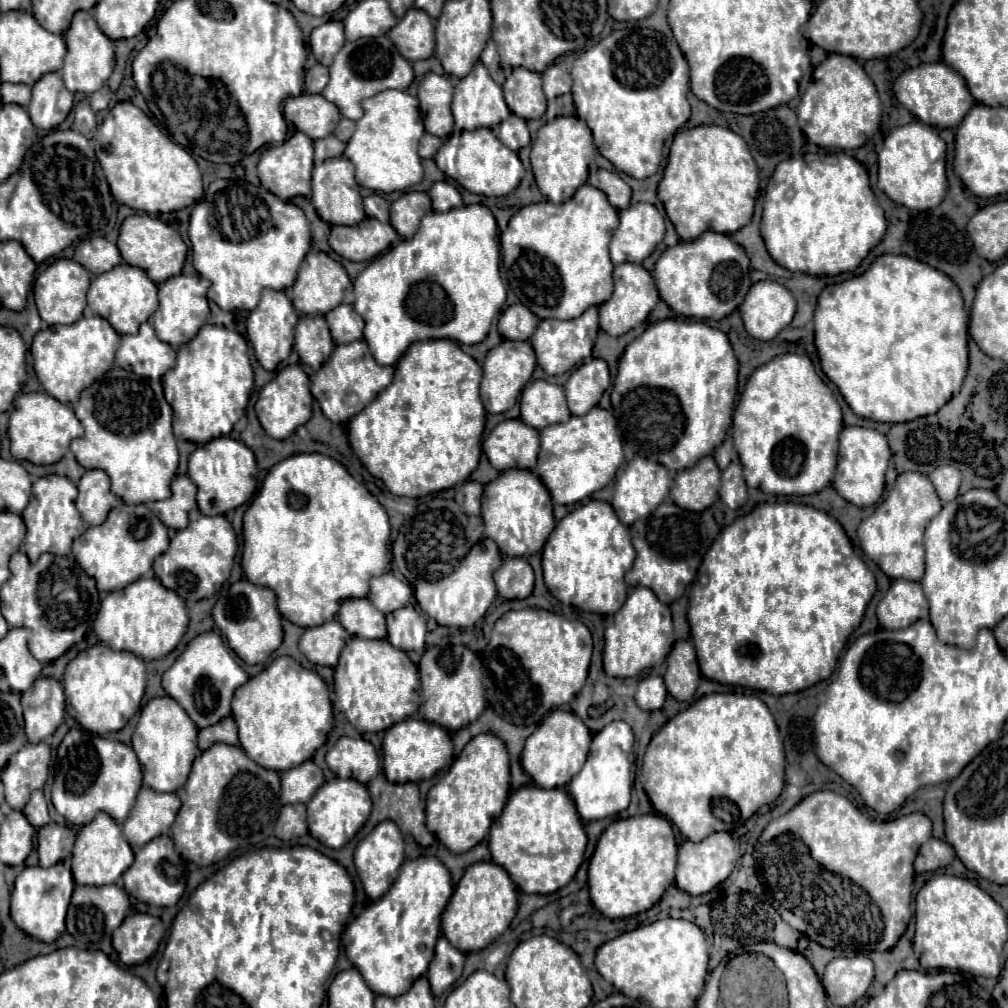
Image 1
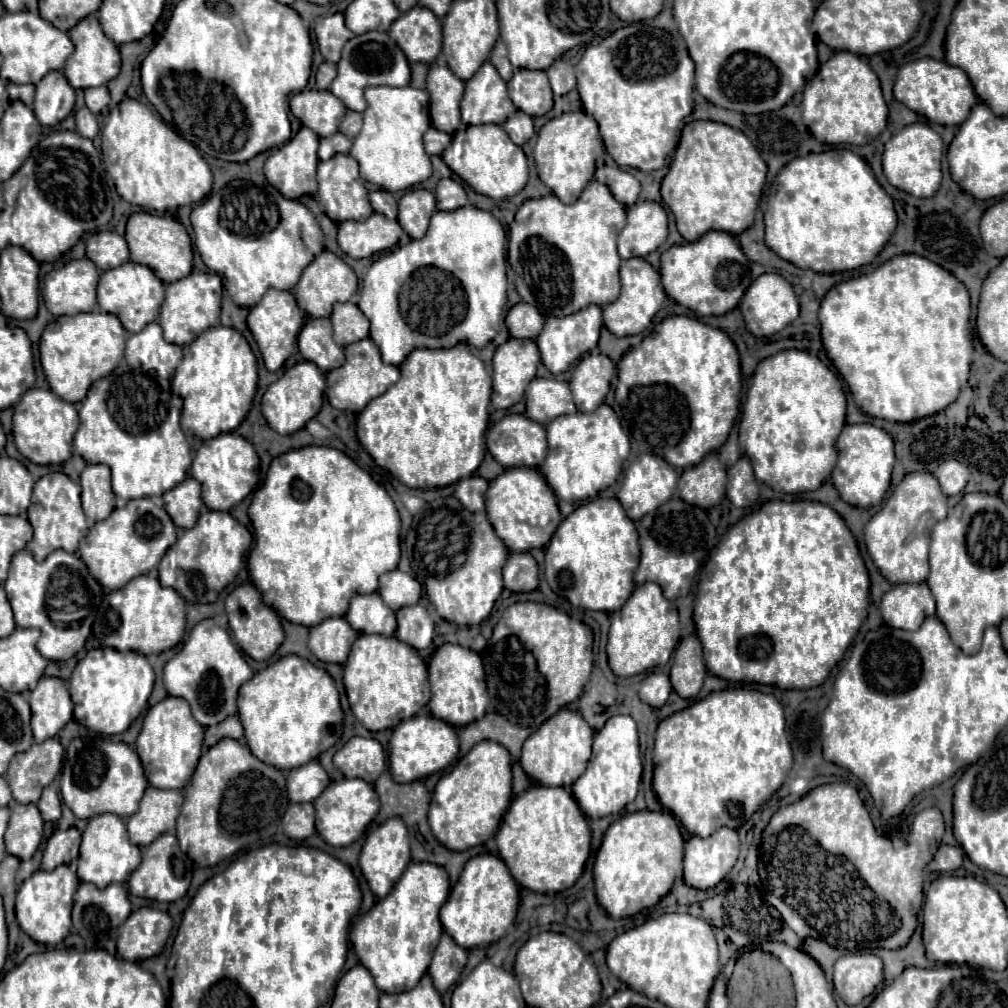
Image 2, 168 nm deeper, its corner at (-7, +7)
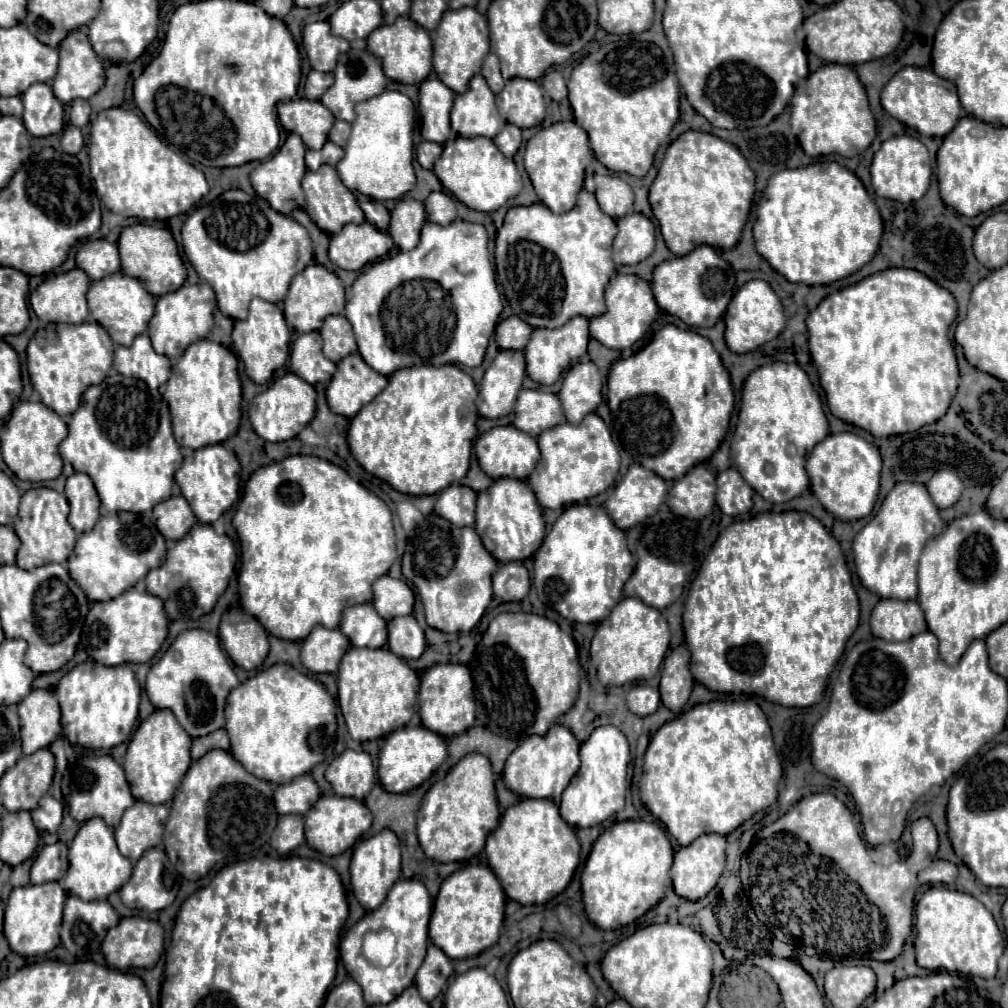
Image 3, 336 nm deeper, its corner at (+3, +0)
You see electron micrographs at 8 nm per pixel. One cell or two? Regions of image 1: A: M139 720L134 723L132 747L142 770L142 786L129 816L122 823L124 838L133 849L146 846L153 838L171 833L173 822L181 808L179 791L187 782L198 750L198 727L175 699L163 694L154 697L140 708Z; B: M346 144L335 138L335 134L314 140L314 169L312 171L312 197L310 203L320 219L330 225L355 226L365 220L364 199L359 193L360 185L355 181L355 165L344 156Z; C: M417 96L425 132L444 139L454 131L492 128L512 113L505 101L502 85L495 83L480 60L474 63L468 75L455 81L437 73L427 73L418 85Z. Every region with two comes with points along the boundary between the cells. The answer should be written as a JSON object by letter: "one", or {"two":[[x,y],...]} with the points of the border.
{"A":{"two":[[143,785],[149,786],[158,792],[169,791],[178,793]]},"B":{"two":[[343,156],[326,158],[314,166]]},"C":{"two":[[454,81],[450,113],[455,130]]}}

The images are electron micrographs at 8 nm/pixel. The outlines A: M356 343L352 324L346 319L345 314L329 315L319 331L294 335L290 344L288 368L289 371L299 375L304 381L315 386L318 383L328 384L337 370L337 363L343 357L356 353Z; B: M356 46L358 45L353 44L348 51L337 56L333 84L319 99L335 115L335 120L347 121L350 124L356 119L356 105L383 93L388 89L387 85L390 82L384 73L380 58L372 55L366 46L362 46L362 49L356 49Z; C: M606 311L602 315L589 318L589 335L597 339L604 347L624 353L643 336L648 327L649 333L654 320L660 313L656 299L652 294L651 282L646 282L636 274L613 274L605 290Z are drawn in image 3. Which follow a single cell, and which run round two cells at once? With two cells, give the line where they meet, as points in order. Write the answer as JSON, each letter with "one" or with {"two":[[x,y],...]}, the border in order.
{"A":{"two":[[319,331],[322,341],[322,352],[336,364]]},"B":"one","C":"one"}

